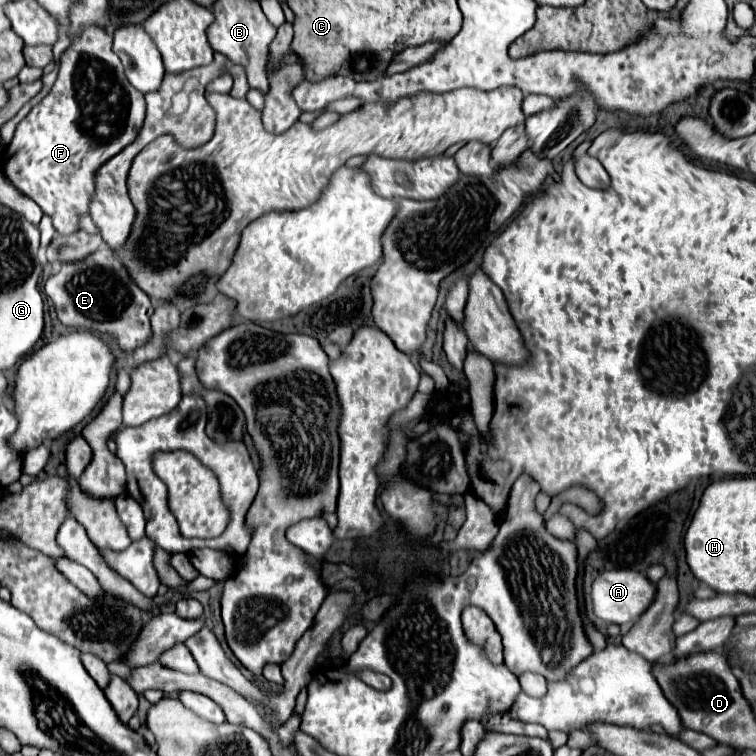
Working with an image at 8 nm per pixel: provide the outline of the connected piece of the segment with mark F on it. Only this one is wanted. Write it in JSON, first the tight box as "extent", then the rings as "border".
{"extent":[2,26,144,236],"border":[[[90,26],[90,30],[62,54],[60,72],[52,90],[16,126],[14,138],[2,154],[2,172],[16,190],[34,200],[42,212],[52,218],[58,234],[70,236],[80,230],[80,218],[90,216],[98,168],[136,140],[142,122],[144,94],[134,90],[126,80],[122,62],[112,52],[112,36],[106,34],[106,30],[94,30],[94,26]]]}

